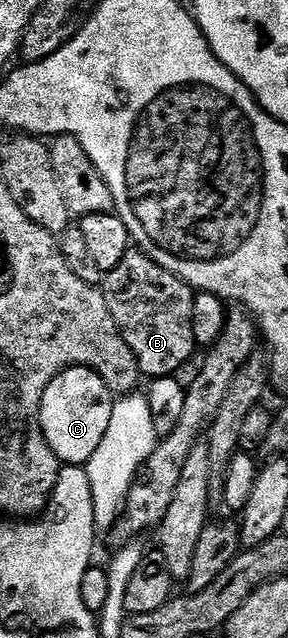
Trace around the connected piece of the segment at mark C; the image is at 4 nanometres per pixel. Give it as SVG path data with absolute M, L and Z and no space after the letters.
M70 367L61 371L48 389L44 389L42 404L38 407L40 434L50 446L51 456L63 465L84 465L96 453L108 424L112 421L112 409L116 402L108 385L95 371L87 367Z

